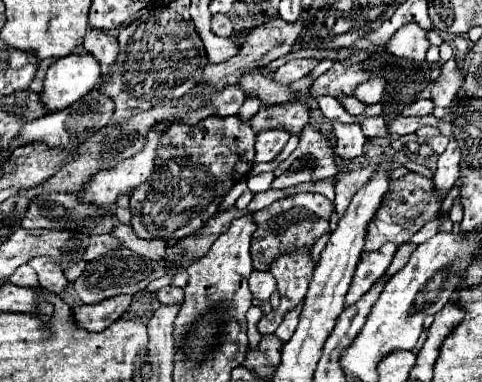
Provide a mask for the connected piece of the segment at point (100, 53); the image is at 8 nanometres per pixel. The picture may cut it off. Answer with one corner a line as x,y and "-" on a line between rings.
89,29
85,35
85,51
93,53
93,57
97,57
101,69
103,69
103,77
111,77
111,65
115,65
117,55
119,55
119,45
115,37
109,37
109,33
105,31
97,31
97,29

